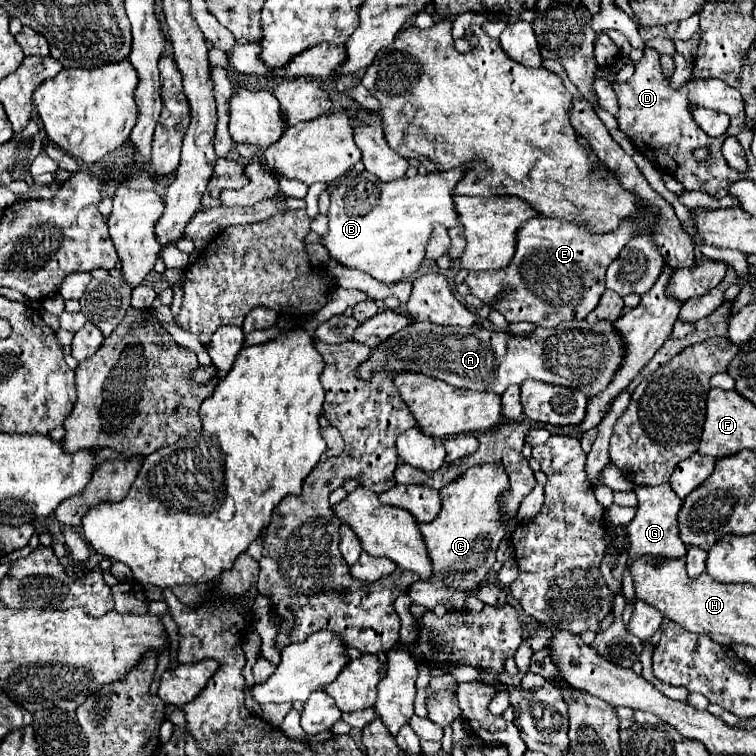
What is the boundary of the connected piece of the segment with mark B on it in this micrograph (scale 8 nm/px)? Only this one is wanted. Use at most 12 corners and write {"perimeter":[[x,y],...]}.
{"perimeter":[[463,168],[345,174],[323,246],[381,282],[417,272],[461,226]]}

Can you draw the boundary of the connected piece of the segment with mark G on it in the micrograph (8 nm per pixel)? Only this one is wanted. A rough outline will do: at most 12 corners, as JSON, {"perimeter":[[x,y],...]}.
{"perimeter":[[671,484],[635,486],[629,556],[681,558]]}

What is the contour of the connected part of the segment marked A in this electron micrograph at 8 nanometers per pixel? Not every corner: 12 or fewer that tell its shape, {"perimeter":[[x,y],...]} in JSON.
{"perimeter":[[609,320],[515,336],[413,322],[357,378],[421,372],[503,394],[525,380],[593,398],[625,342]]}

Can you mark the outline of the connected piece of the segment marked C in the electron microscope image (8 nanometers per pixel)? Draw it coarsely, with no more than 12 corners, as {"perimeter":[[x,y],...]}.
{"perimeter":[[497,464],[471,466],[419,524],[433,574],[407,594],[449,606],[481,584],[505,538]]}

